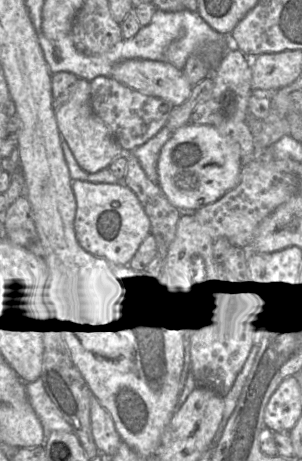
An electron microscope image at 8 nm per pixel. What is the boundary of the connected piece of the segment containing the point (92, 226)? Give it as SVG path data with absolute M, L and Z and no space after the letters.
M81 180L72 181L72 190L76 199L74 230L80 246L99 259L128 264L151 229L150 220L134 192L123 183L102 184Z

